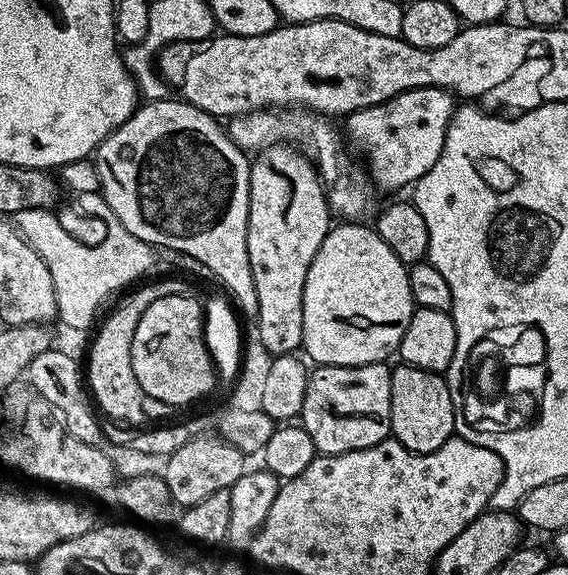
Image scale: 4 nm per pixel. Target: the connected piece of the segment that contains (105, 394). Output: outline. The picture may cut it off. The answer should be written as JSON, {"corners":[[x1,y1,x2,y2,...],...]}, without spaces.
{"corners":[[177,278,181,279,167,279,164,283,151,283,148,287,136,286,134,290,127,293,132,293,132,295,124,294,118,300,120,303,108,313,107,320,103,324,101,324,102,322,98,324,99,332,96,333,95,340,91,343,91,352,87,355,87,363,85,359,85,383,89,388,94,406,108,420,113,421,113,413,115,413,115,379,119,375,119,365,123,365,125,353,131,353,133,349,133,333,137,333,137,325,141,321,142,315,145,314,145,309,149,309,149,305,153,305,153,301,166,295,192,294,193,288,186,283,187,279]]}

